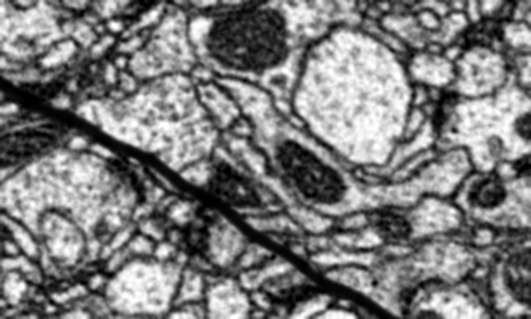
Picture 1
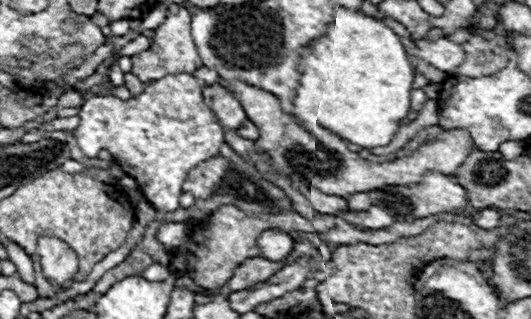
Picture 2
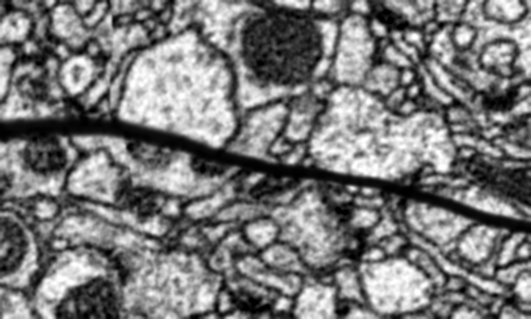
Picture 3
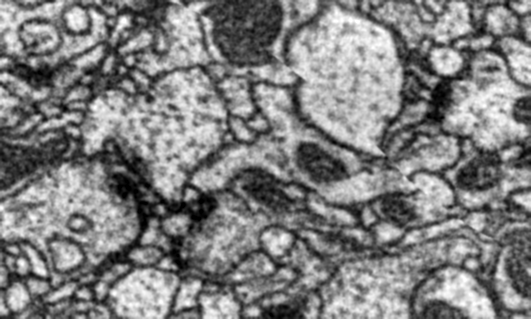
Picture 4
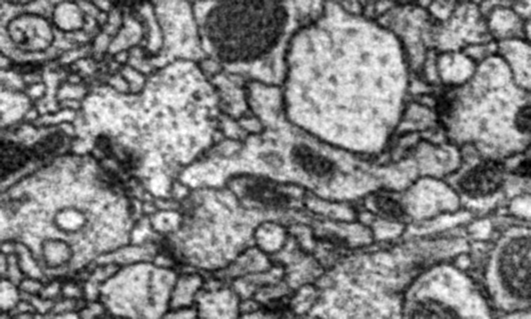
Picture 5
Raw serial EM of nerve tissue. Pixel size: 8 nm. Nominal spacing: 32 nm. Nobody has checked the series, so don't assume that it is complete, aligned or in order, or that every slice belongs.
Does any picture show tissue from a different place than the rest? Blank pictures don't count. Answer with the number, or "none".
none

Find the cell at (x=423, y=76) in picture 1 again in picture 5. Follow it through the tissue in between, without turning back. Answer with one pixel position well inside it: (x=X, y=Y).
(x=456, y=69)

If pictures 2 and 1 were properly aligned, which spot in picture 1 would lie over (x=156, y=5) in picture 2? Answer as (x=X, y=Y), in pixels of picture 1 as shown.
(x=151, y=4)

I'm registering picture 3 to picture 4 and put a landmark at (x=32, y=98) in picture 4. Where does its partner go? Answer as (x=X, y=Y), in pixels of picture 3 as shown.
(x=504, y=121)

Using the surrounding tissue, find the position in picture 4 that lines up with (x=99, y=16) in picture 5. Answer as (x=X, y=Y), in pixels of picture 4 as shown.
(x=107, y=21)

